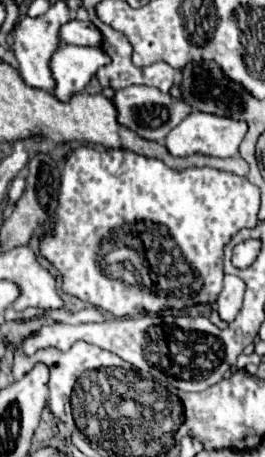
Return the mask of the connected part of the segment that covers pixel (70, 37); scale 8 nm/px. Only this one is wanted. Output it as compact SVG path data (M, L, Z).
M77 18L61 26L59 38L65 44L77 44L77 46L99 46L101 44L99 30L91 22L81 22Z

